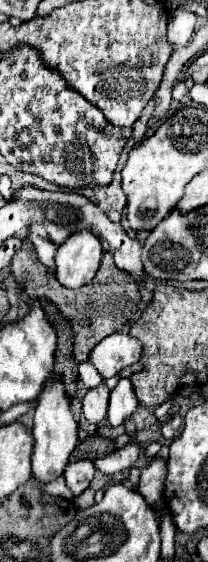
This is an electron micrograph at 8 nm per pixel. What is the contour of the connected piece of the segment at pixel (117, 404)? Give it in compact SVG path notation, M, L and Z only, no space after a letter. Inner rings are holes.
M121 378L119 384L111 390L111 402L109 402L109 412L107 412L107 422L111 426L123 424L127 416L131 416L137 410L137 396L133 392L131 380Z

